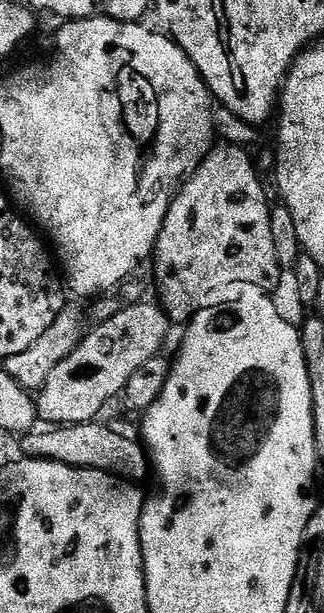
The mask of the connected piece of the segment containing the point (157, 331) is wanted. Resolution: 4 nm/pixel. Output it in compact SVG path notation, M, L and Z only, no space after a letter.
M146 300L137 304L124 305L116 316L109 319L108 322L94 325L84 335L74 352L61 361L53 372L49 373L43 386L38 389L35 403L38 419L42 423L45 421L51 426L92 423L103 406L124 391L132 374L135 374L148 359L162 353L161 348L167 338L169 328L171 329L171 322L164 309L156 303L153 304Z

